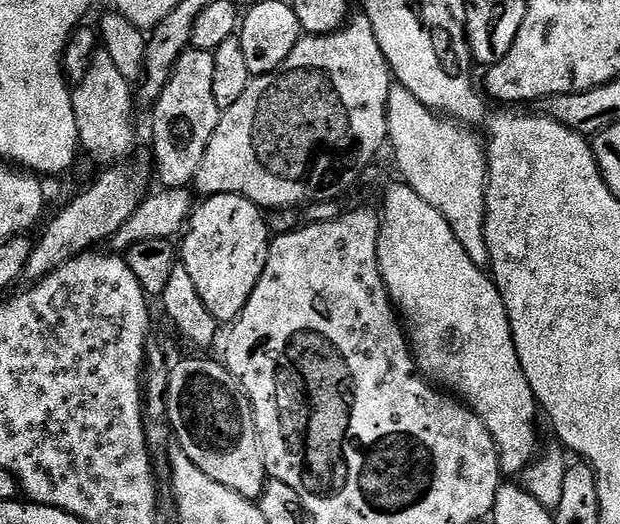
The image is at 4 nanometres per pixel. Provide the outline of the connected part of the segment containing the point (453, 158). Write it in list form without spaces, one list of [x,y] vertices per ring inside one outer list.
[[[395,83],[390,86],[388,95],[388,144],[393,149],[400,178],[406,185],[413,188],[429,205],[431,209],[439,209],[451,225],[451,233],[467,249],[467,257],[475,261],[475,265],[485,269],[490,266],[485,240],[485,205],[486,189],[488,187],[488,152],[484,142],[470,128],[448,118],[439,116],[423,105],[405,86]]]

